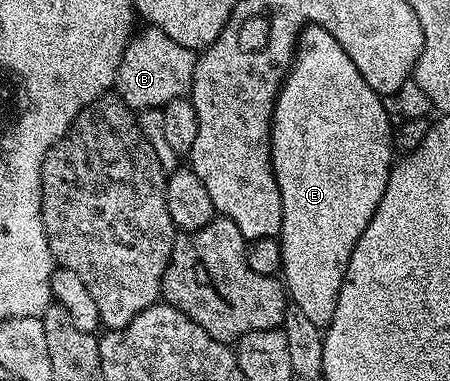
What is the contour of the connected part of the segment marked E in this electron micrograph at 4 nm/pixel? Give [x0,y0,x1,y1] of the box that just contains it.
[269,24,395,330]

